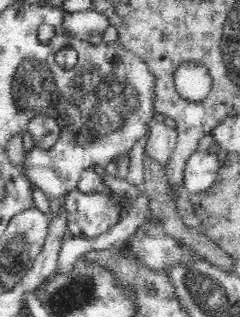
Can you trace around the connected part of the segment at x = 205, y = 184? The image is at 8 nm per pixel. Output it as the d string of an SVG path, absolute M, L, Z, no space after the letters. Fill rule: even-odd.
M196 150L186 161L184 186L190 194L208 189L218 179L222 165L217 153Z

